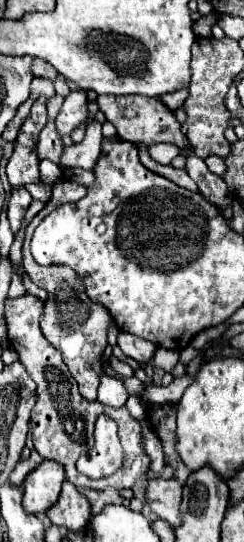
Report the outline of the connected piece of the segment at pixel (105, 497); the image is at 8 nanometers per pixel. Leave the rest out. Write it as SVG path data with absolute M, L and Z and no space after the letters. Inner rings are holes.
M80 490L92 504L92 514L100 514L110 504L122 504L122 496L116 490Z

